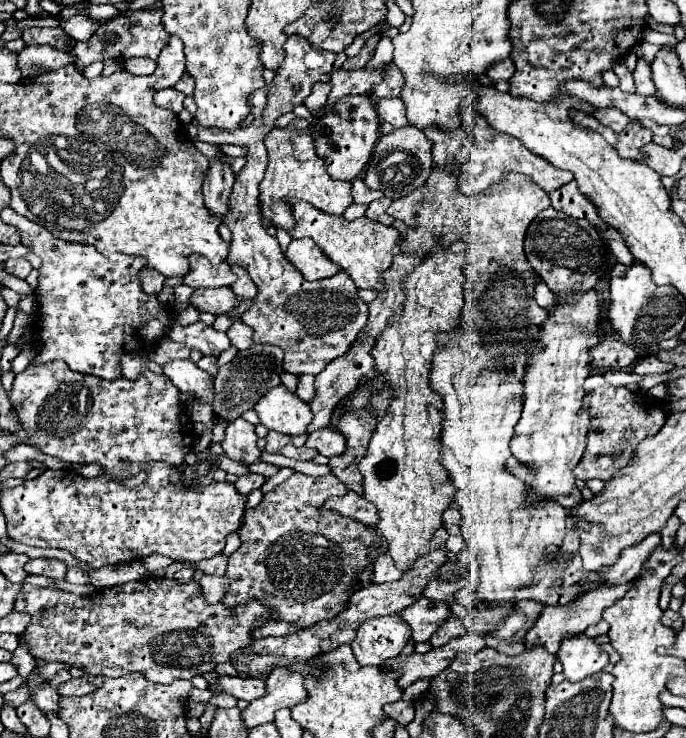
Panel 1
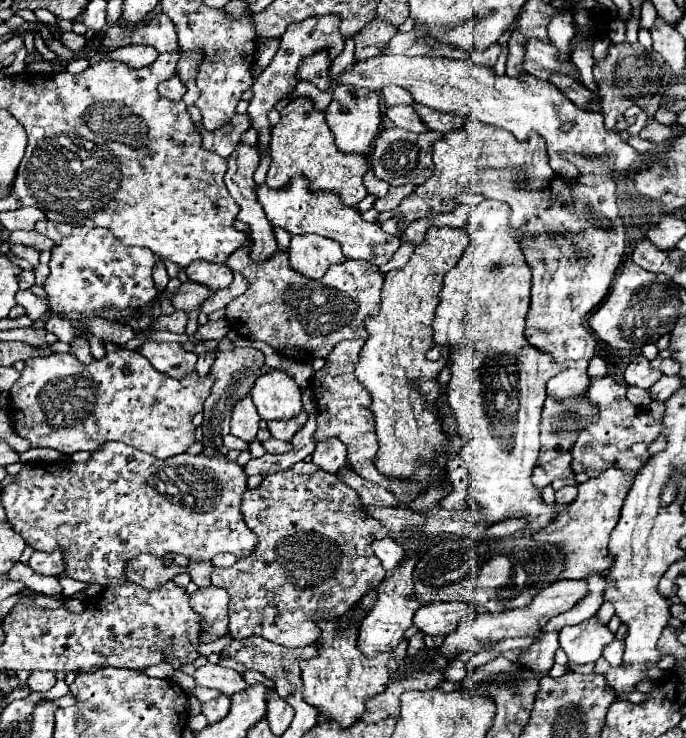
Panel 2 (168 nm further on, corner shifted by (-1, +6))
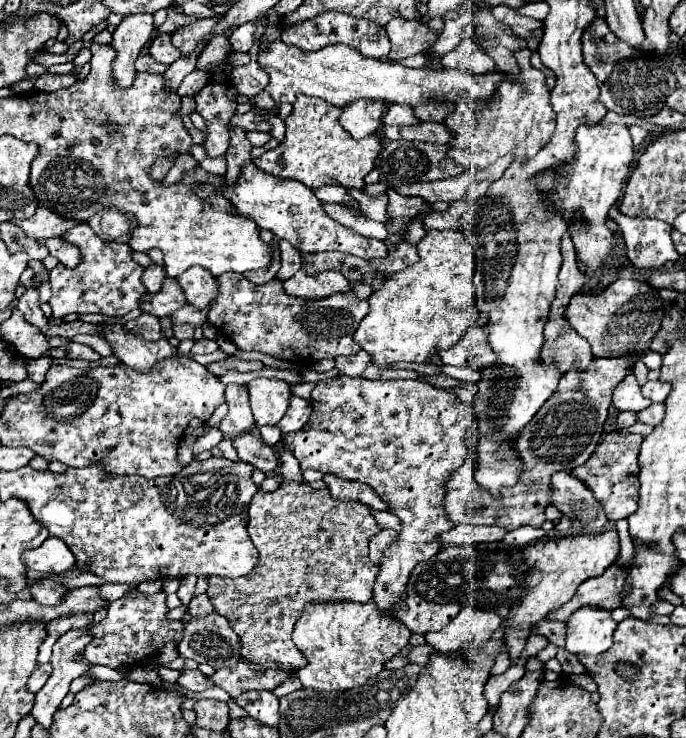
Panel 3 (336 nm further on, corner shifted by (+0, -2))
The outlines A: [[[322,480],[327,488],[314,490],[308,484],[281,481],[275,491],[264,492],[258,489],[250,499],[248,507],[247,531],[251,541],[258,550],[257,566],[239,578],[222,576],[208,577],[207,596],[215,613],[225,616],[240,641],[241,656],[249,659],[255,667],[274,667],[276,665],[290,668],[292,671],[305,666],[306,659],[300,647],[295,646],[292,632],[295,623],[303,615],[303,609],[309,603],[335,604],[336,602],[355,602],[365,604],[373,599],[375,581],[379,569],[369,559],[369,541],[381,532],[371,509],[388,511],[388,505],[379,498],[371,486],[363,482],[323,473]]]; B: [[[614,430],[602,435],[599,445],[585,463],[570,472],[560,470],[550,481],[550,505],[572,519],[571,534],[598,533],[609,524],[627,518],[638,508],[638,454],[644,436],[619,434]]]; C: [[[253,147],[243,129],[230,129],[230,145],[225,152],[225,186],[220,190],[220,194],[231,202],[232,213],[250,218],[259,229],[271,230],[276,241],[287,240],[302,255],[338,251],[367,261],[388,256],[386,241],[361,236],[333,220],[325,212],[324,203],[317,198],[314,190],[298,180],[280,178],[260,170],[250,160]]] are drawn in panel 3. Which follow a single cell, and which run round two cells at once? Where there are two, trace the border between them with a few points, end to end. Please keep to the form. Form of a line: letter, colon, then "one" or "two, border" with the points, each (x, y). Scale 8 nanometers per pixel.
A: two, border (327, 487), (330, 493), (340, 499), (357, 500), (370, 507)
B: two, border (569, 473), (578, 477), (591, 490), (602, 507), (609, 523)
C: two, border (250, 160), (242, 166), (234, 186), (225, 186)

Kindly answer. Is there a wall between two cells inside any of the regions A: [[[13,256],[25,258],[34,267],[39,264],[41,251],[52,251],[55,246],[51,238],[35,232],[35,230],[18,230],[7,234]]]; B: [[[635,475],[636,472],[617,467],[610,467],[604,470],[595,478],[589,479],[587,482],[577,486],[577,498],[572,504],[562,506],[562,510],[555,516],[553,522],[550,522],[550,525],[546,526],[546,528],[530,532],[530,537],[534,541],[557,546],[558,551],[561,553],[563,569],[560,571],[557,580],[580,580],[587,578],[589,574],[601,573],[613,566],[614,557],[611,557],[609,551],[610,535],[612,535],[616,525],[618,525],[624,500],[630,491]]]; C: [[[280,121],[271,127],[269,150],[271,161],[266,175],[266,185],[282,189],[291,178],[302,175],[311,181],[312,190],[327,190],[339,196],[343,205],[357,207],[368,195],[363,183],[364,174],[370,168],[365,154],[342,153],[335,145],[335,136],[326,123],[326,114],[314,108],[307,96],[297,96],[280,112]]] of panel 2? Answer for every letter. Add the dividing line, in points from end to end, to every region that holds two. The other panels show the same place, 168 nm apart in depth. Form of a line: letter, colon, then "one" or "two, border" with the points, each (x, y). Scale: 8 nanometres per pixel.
A: two, border (11, 245), (28, 245), (40, 251)
B: one
C: one

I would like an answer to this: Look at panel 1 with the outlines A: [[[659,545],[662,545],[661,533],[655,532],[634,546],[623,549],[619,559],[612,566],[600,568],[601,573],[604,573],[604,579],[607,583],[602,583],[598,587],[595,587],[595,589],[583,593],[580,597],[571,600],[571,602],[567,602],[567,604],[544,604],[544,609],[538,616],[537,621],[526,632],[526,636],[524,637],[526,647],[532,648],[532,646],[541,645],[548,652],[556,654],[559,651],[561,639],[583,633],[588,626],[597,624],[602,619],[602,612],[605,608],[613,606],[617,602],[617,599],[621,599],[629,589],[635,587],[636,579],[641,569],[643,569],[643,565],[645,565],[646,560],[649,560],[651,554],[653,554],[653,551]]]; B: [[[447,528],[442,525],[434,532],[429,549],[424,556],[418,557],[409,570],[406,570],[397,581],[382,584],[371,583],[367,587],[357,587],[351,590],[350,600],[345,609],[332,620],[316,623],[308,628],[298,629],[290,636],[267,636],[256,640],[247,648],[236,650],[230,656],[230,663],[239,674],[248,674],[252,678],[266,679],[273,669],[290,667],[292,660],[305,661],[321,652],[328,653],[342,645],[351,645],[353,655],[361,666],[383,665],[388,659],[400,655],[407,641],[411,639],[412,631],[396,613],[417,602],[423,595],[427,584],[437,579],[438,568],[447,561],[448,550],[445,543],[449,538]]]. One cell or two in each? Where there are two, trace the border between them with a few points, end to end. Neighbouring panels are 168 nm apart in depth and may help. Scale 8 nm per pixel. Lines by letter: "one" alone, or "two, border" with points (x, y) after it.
A: two, border (635, 579), (612, 584), (606, 583)
B: two, border (395, 613), (365, 619), (356, 628), (350, 644)

